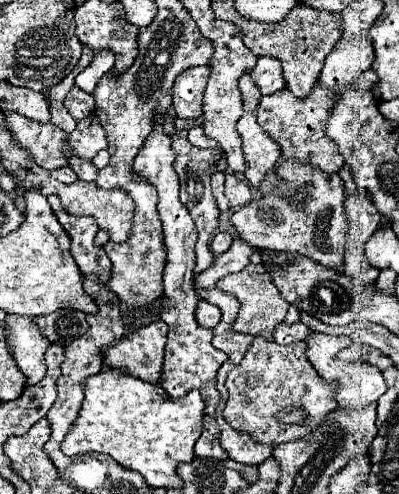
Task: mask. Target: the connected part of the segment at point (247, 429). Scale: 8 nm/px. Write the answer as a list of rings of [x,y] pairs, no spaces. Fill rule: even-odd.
[[[255,337],[253,345],[245,353],[243,361],[233,367],[227,375],[227,391],[229,399],[223,409],[223,419],[237,431],[247,433],[257,443],[263,445],[279,445],[287,441],[299,441],[307,437],[313,429],[317,429],[325,417],[337,407],[333,401],[333,383],[321,381],[317,373],[313,373],[313,365],[305,357],[305,343],[279,345],[275,341],[263,341],[263,337]],[[285,407],[301,407],[307,413],[307,421],[303,425],[285,425],[275,419],[275,413]]]

